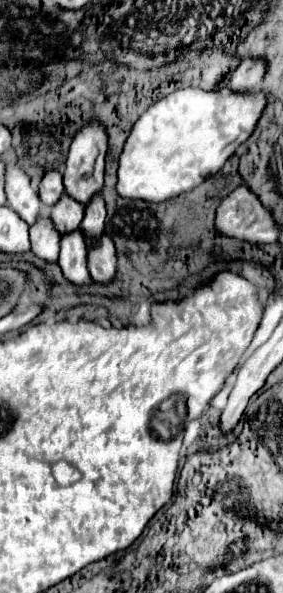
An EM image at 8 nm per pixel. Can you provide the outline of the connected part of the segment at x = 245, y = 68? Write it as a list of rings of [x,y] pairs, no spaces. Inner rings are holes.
[[[244,59],[228,81],[230,91],[244,91],[254,93],[258,91],[258,83],[262,81],[262,63],[254,59]]]

